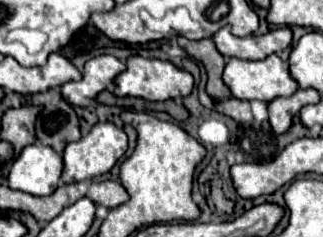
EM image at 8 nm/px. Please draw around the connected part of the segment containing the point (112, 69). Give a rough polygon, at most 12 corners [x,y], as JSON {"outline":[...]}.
{"outline":[[113,55],[85,63],[81,81],[61,87],[67,103],[87,107],[125,65]]}

